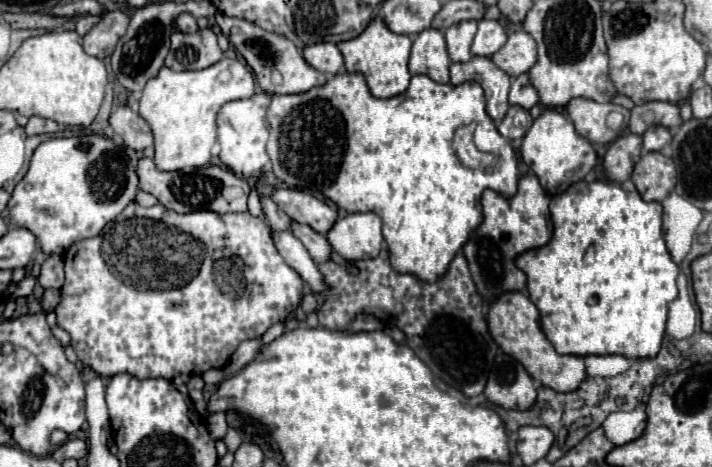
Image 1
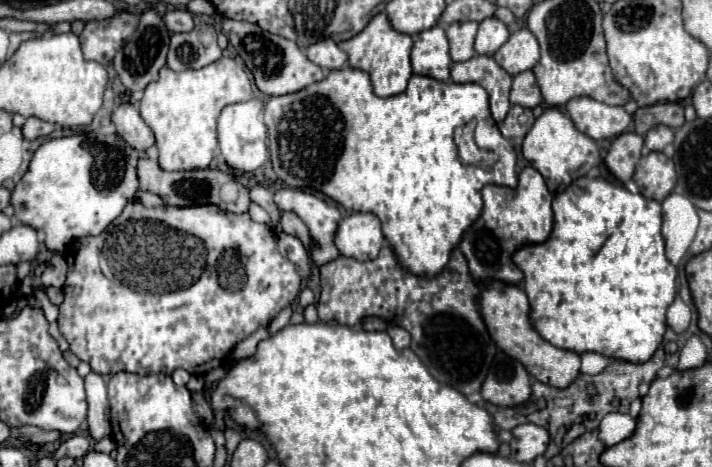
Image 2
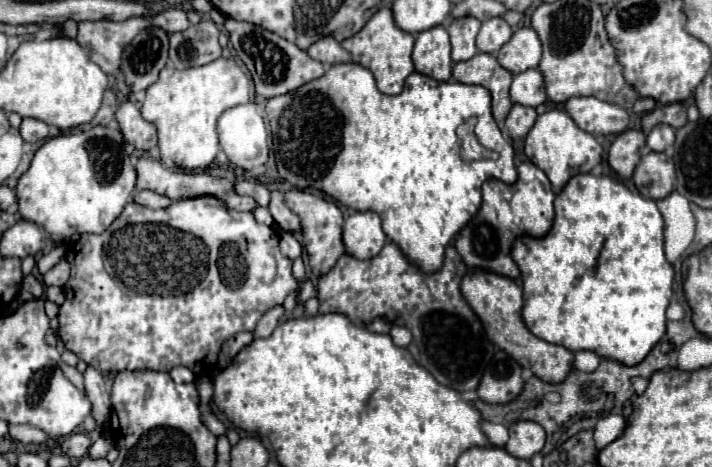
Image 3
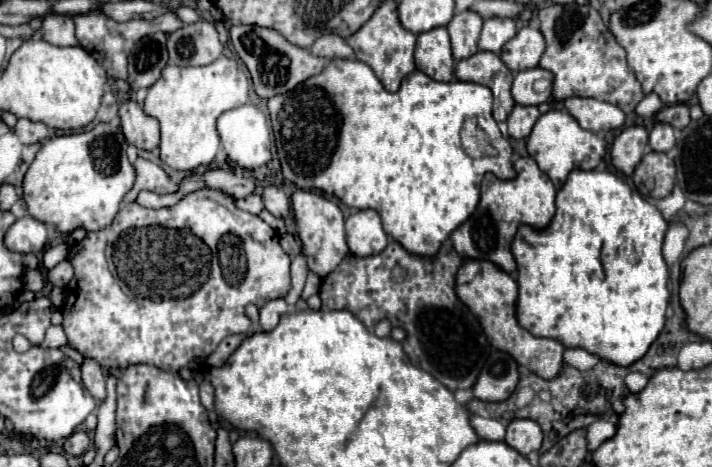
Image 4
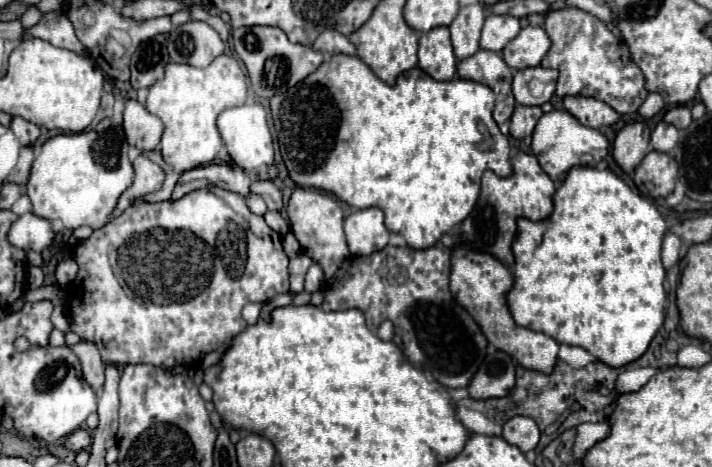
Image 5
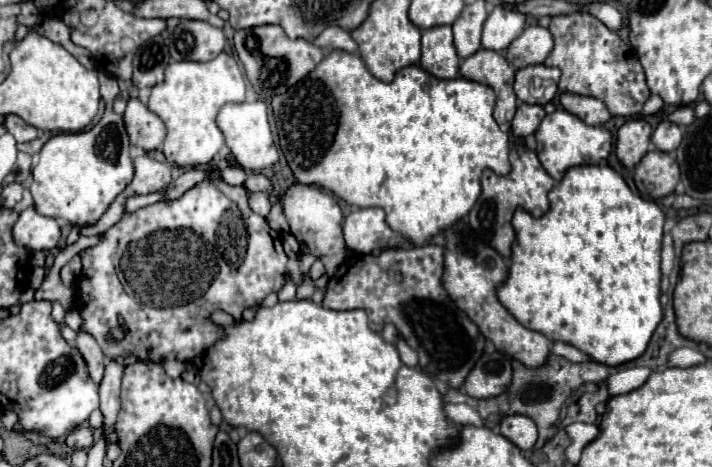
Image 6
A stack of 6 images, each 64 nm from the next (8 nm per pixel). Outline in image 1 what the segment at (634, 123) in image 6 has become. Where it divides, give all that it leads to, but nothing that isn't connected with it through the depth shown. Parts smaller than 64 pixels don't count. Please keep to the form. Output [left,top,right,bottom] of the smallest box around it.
[602,134,642,184]

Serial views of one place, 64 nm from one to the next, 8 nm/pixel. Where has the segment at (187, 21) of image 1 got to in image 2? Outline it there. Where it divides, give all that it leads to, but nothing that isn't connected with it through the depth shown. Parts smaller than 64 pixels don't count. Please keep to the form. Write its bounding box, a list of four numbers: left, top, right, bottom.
[164,10,194,32]

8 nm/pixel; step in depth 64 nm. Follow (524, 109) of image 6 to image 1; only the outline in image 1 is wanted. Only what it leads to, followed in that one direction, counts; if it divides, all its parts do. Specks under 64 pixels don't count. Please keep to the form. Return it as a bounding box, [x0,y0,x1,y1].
[498,106,532,140]

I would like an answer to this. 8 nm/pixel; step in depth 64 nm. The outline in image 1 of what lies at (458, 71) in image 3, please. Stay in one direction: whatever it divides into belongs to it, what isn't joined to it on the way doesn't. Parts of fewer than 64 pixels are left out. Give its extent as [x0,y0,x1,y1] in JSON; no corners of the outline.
[450,56,510,124]

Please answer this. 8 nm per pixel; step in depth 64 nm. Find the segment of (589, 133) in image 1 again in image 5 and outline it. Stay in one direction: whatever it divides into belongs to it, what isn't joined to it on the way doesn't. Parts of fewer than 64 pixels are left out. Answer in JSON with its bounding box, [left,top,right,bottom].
[564,96,620,128]

